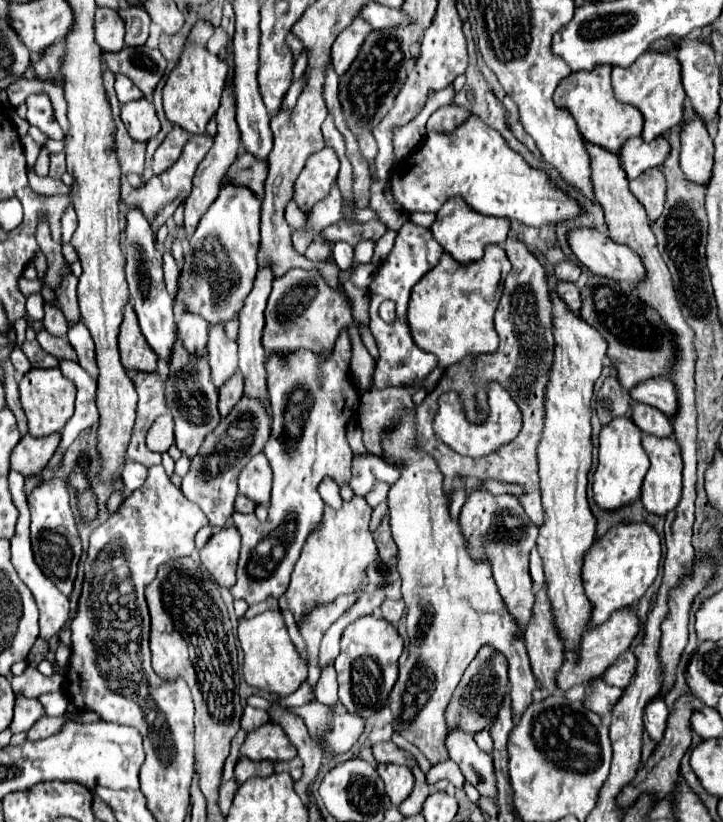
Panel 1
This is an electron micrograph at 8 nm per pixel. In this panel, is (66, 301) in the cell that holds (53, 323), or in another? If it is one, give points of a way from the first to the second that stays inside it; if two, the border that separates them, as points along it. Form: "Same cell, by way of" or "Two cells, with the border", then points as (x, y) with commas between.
Two cells, with the border (55, 303), (55, 306), (63, 312), (63, 315), (65, 315), (66, 319), (71, 324)

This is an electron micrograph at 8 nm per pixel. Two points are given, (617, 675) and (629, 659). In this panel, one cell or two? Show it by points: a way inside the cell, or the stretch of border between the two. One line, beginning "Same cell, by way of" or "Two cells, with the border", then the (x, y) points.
Same cell, by way of (625, 666)

